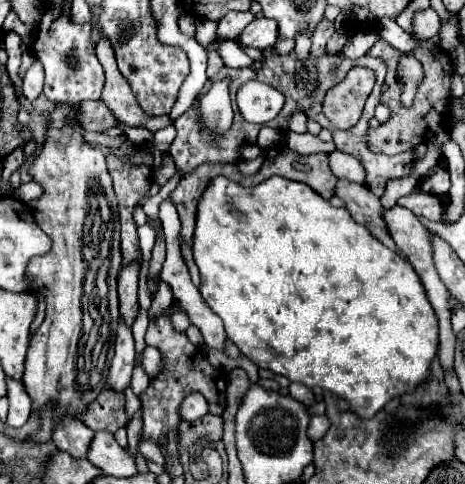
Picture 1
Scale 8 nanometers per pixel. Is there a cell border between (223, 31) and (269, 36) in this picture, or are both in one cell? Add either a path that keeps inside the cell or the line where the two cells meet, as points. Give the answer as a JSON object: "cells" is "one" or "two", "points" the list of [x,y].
{"cells":"two","points":[[236,40],[245,30],[245,27],[253,19],[256,19]]}

